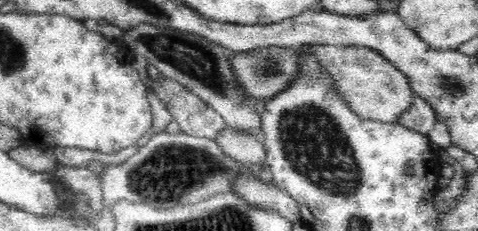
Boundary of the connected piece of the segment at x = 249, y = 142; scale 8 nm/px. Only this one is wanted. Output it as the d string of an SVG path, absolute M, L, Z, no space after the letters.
M226 126L218 134L216 141L226 155L234 158L235 161L241 162L244 166L251 164L265 165L266 163L264 143L258 139L258 136L249 134L249 132L232 130Z

